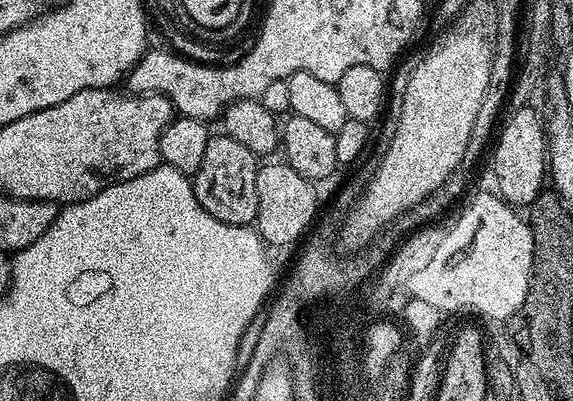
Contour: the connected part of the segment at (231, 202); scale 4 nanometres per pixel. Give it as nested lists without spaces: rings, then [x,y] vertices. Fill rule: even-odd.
[[[225,134],[212,135],[211,141],[205,146],[205,158],[201,158],[201,166],[194,174],[193,183],[197,202],[201,202],[201,206],[205,206],[209,214],[213,214],[213,218],[226,224],[254,225],[257,218],[257,157],[245,150],[241,142]]]

